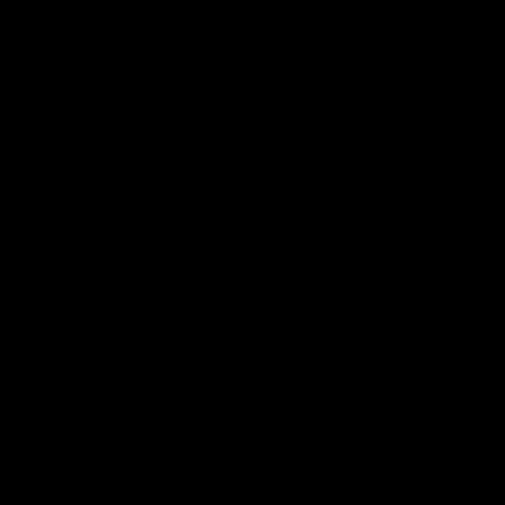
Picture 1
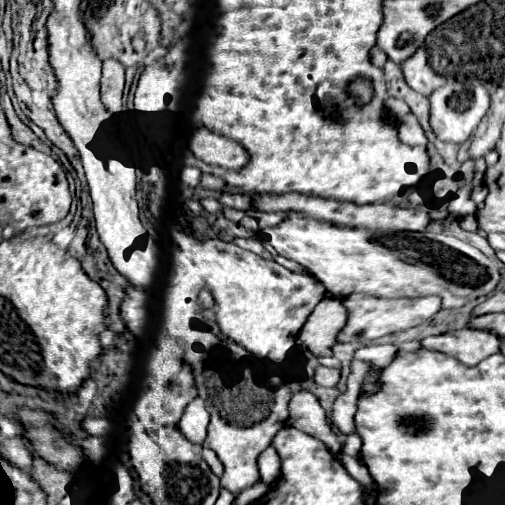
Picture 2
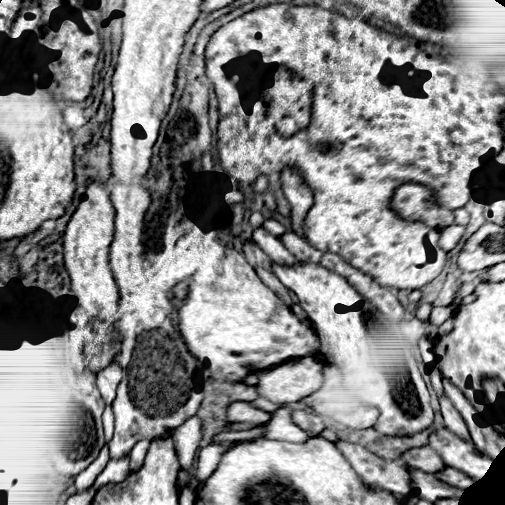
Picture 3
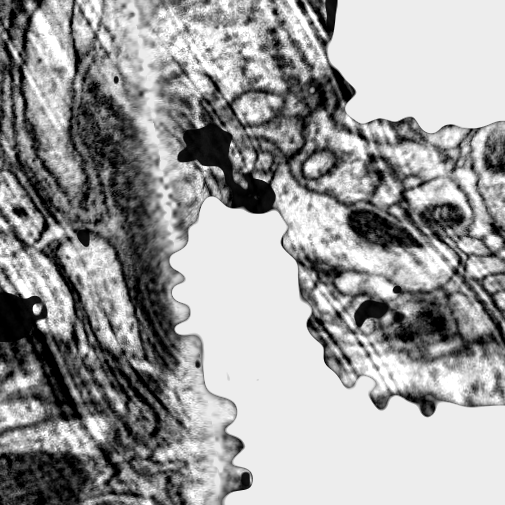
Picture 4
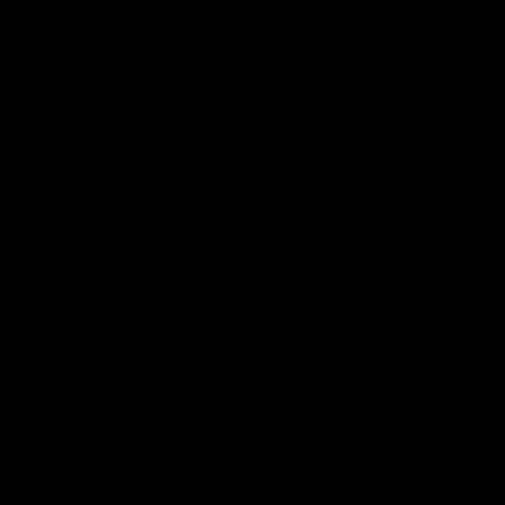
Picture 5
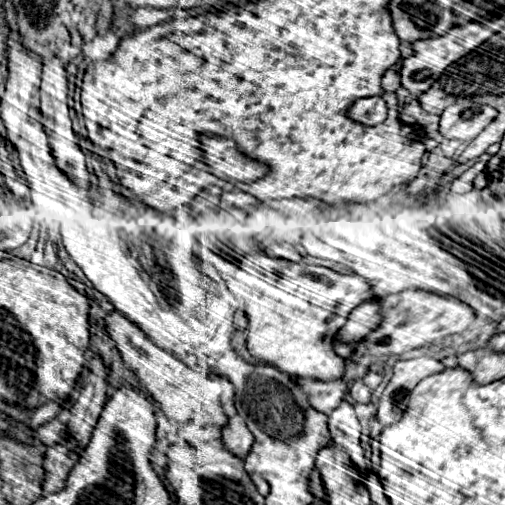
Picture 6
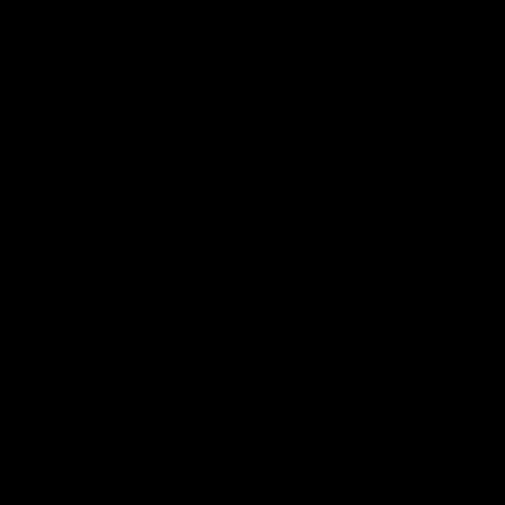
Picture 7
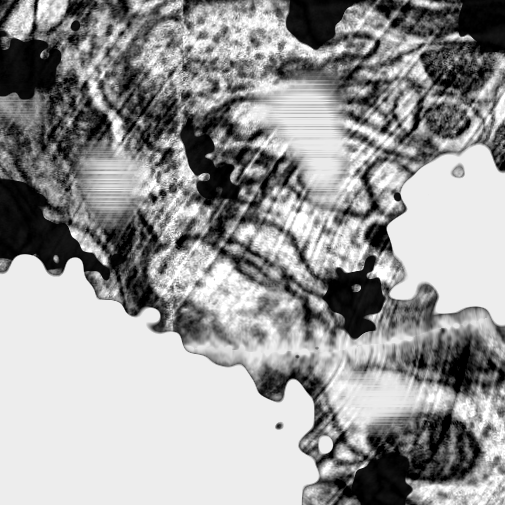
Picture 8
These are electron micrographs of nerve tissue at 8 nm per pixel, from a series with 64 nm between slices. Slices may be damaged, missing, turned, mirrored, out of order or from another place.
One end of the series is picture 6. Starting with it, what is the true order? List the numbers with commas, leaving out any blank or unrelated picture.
6, 2, 3, 4, 8

